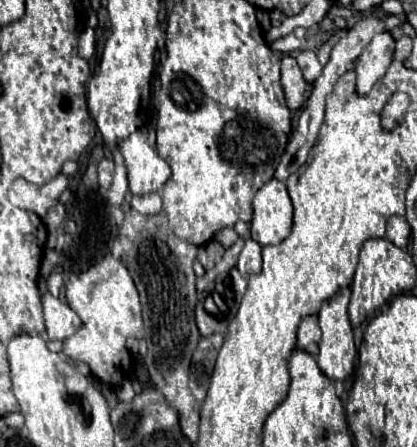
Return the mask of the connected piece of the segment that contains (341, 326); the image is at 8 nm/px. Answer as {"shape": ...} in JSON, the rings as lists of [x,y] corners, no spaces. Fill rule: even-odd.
{"shape":[[[341,289],[333,299],[329,299],[321,311],[317,313],[319,319],[319,327],[323,333],[323,341],[319,345],[319,353],[317,353],[317,365],[319,369],[331,379],[331,381],[345,381],[352,377],[354,367],[357,364],[358,351],[355,347],[353,327],[347,315],[347,305],[349,305],[349,289]]]}

